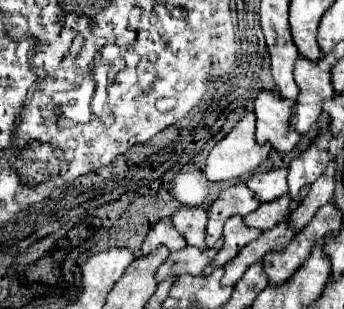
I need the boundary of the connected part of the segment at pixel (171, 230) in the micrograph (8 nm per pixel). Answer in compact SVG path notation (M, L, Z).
M171 217L157 221L149 229L149 233L147 233L145 241L143 241L141 251L147 255L147 253L151 253L153 249L157 249L161 245L165 245L171 251L179 251L179 249L183 249L187 245L185 239L183 239L183 235L179 235L179 231L175 231L175 227L171 223Z

